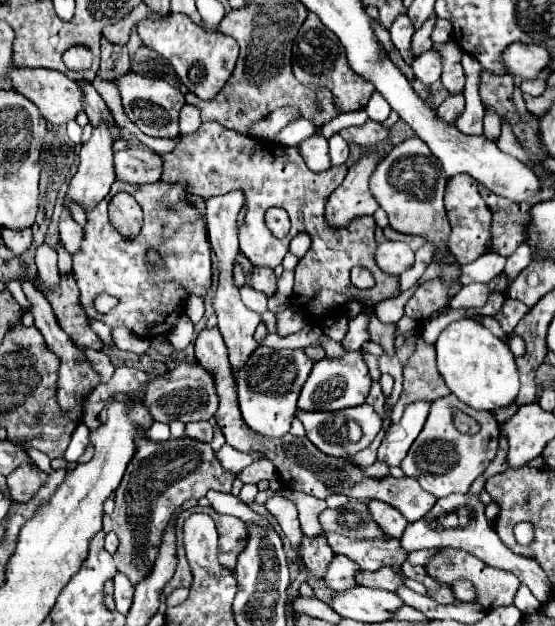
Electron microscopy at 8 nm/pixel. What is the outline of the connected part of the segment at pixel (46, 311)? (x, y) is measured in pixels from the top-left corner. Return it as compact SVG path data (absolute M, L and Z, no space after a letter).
M22 277L20 283L22 283L22 291L24 291L24 295L26 295L28 303L30 303L30 307L28 307L26 313L30 313L30 315L34 317L34 327L42 333L42 337L44 337L44 341L48 343L50 351L60 359L60 369L58 369L58 403L60 403L60 409L62 409L62 411L72 411L72 409L78 407L78 401L76 401L78 397L84 399L84 395L88 395L94 387L100 385L100 375L94 371L94 367L92 367L92 363L86 359L86 355L84 355L78 347L74 347L72 339L60 329L60 325L58 325L58 321L56 321L56 315L52 313L52 305L50 305L48 299L34 287L34 281Z

